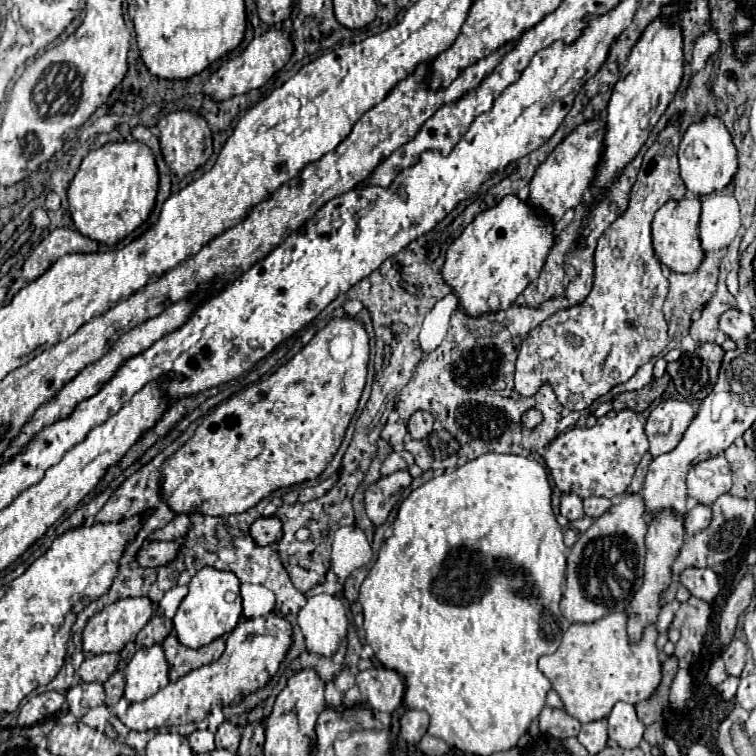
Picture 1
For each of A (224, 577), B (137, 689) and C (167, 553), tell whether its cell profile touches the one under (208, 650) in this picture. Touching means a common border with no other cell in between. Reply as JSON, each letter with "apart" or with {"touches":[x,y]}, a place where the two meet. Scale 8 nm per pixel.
{"A":{"touches":[193,648]},"B":{"touches":[166,661]},"C":"apart"}

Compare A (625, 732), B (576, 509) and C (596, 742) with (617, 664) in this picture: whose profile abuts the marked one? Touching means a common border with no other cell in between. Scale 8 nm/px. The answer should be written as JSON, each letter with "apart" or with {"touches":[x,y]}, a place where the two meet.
{"A":{"touches":[619,701]},"B":"apart","C":{"touches":[593,719]}}

